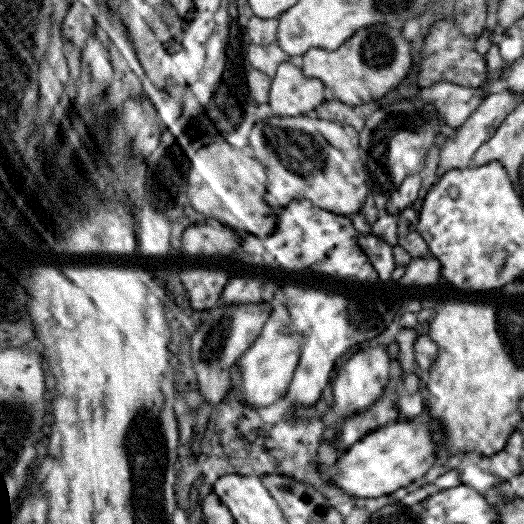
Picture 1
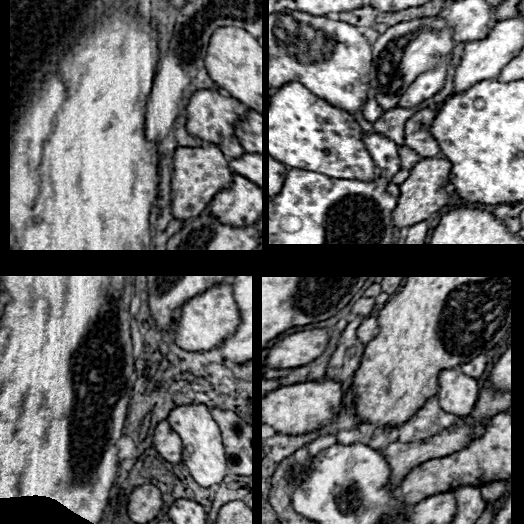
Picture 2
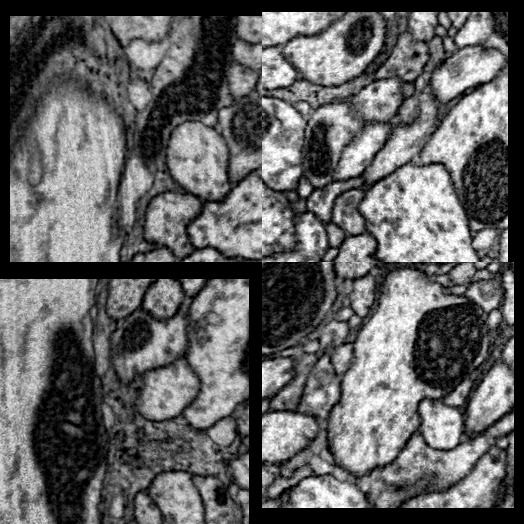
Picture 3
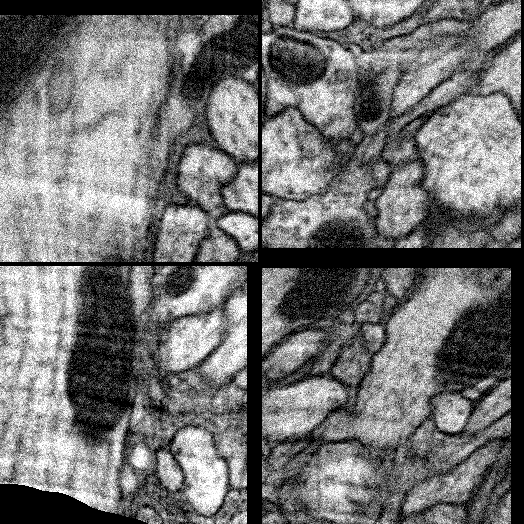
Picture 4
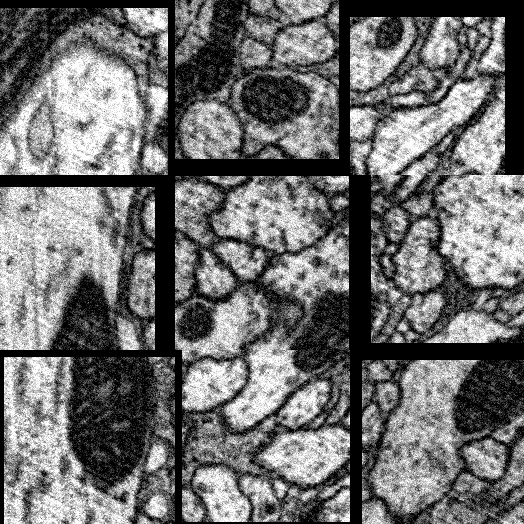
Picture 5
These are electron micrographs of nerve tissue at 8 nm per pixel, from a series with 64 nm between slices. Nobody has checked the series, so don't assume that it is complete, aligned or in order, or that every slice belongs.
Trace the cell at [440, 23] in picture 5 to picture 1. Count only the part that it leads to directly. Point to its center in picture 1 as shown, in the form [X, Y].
[471, 4]

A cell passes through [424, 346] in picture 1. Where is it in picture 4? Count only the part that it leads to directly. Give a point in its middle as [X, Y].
[374, 334]

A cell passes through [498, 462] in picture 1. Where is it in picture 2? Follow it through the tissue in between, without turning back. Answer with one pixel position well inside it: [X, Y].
[429, 421]

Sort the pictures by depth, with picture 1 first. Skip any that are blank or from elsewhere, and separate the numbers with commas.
1, 2, 3, 4, 5

